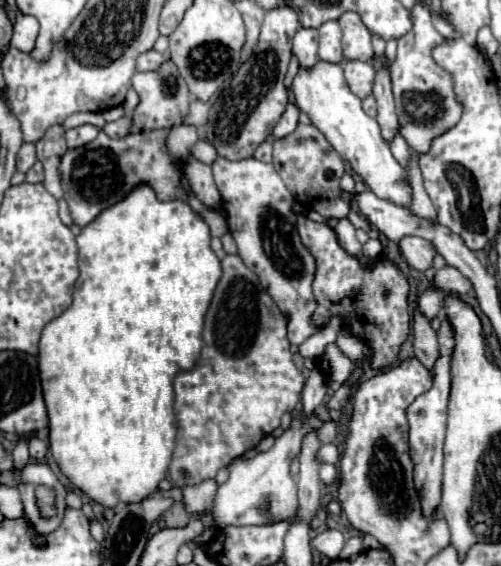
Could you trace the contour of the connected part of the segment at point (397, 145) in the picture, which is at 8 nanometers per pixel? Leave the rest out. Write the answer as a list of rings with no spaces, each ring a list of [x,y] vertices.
[[[396,133],[390,139],[390,149],[392,149],[392,155],[406,167],[406,161],[408,161],[408,143],[406,143],[406,139],[400,133]]]

